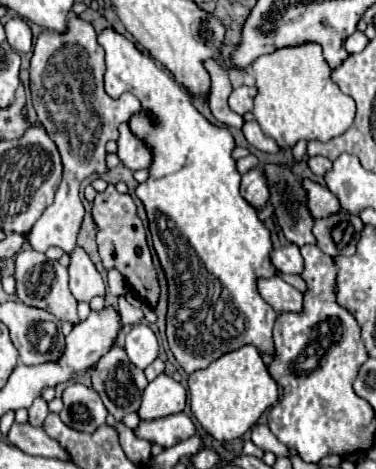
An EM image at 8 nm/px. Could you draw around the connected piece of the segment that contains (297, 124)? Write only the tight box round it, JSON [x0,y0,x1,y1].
[252,43,356,149]

